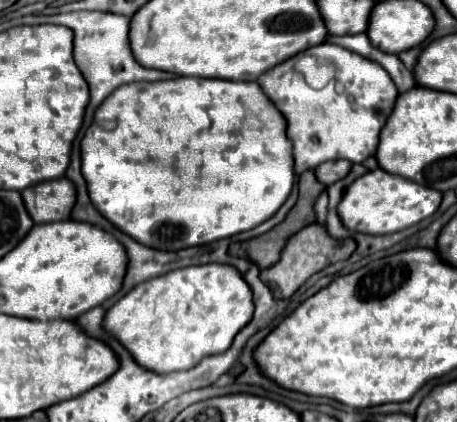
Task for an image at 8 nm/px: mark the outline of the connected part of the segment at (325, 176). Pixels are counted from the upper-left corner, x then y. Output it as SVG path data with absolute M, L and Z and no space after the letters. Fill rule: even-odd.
M332 160L332 162L320 164L320 166L316 168L316 178L318 178L322 184L330 186L330 184L342 180L342 178L350 172L350 168L352 168L352 164L346 162L346 160Z

